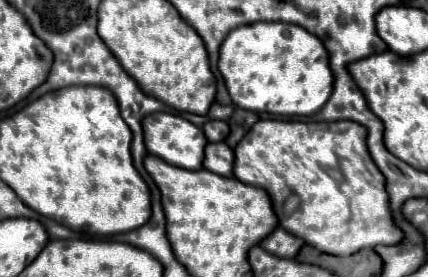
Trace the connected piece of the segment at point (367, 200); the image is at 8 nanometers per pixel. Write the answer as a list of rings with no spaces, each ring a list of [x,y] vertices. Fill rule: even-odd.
[[[259,120],[235,148],[235,176],[243,184],[267,190],[279,216],[279,224],[321,252],[351,256],[363,248],[399,244],[403,240],[403,232],[397,228],[389,210],[385,176],[367,150],[367,130],[351,120],[311,124],[295,122],[297,120]],[[289,196],[297,196],[299,202],[293,206],[287,204]]]

